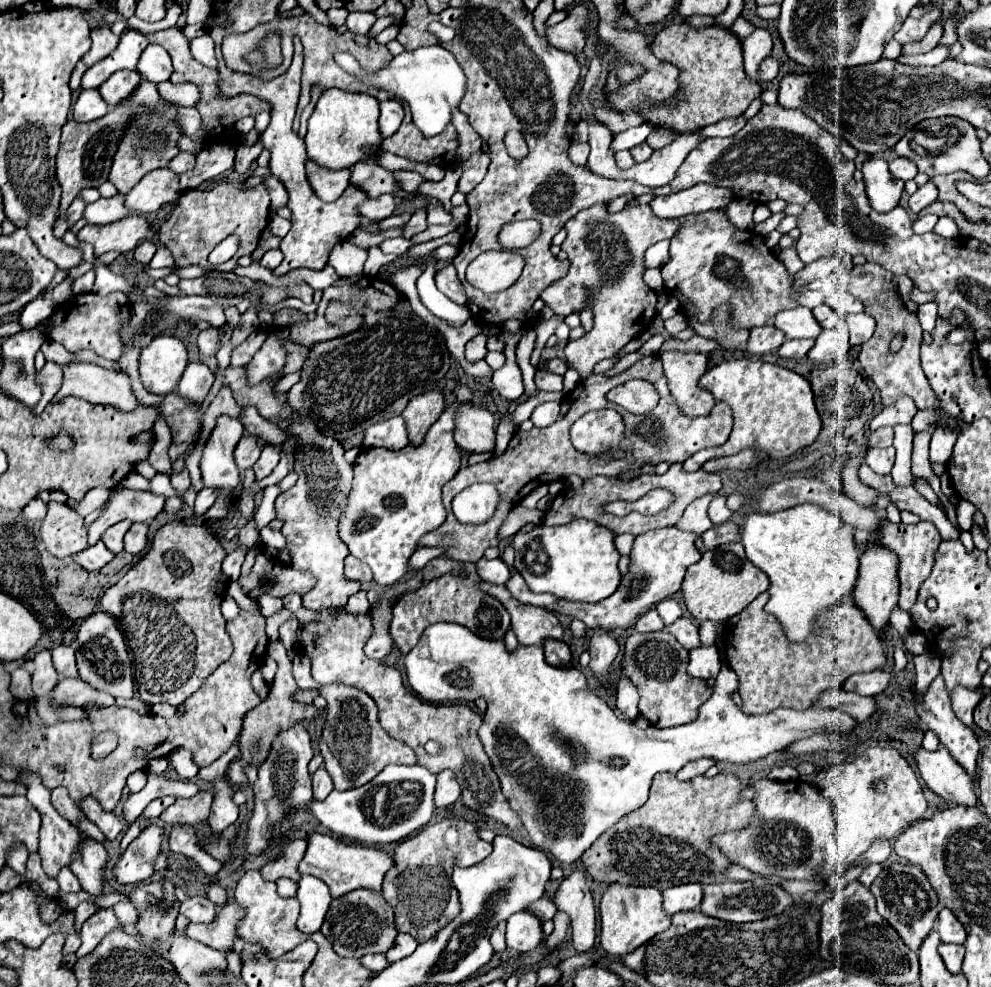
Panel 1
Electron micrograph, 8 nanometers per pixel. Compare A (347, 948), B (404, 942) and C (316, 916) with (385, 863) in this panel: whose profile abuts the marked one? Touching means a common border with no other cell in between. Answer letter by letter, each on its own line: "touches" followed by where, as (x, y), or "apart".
A: touches (357, 889)
B: apart
C: touches (322, 881)

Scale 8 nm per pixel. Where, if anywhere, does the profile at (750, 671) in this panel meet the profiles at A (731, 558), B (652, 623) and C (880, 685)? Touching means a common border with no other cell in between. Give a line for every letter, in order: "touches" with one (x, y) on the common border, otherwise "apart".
A: touches (745, 607)
B: apart
C: touches (861, 672)

